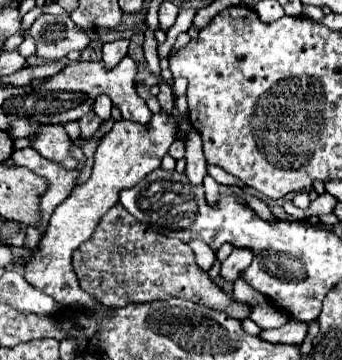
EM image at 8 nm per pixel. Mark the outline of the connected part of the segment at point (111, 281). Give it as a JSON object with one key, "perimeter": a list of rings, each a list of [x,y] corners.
{"perimeter":[[[121,203],[107,211],[93,237],[73,253],[73,267],[81,289],[107,307],[183,297],[213,311],[223,311],[239,321],[251,315],[251,305],[237,301],[231,293],[215,285],[207,271],[197,267],[189,245],[149,231],[149,227],[133,219],[133,215],[129,215]]]}

